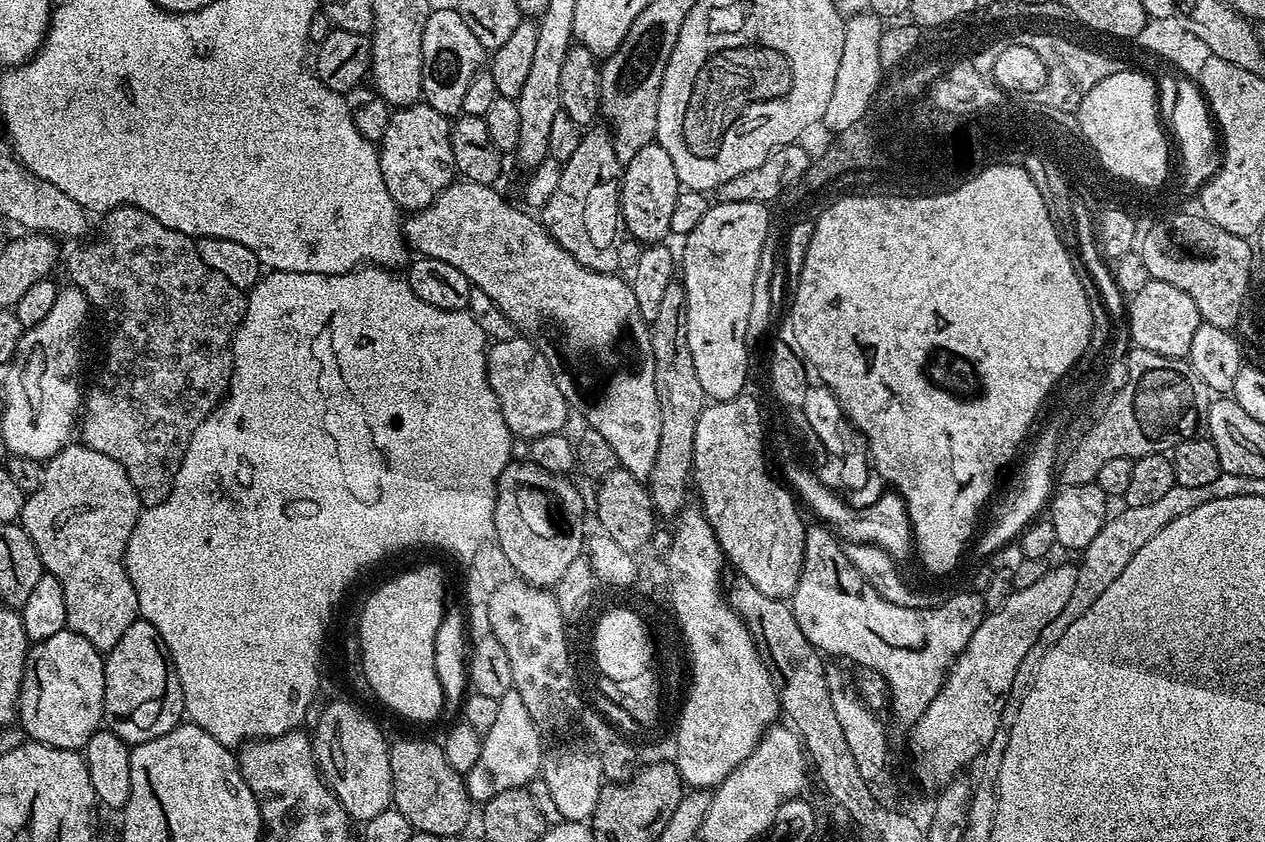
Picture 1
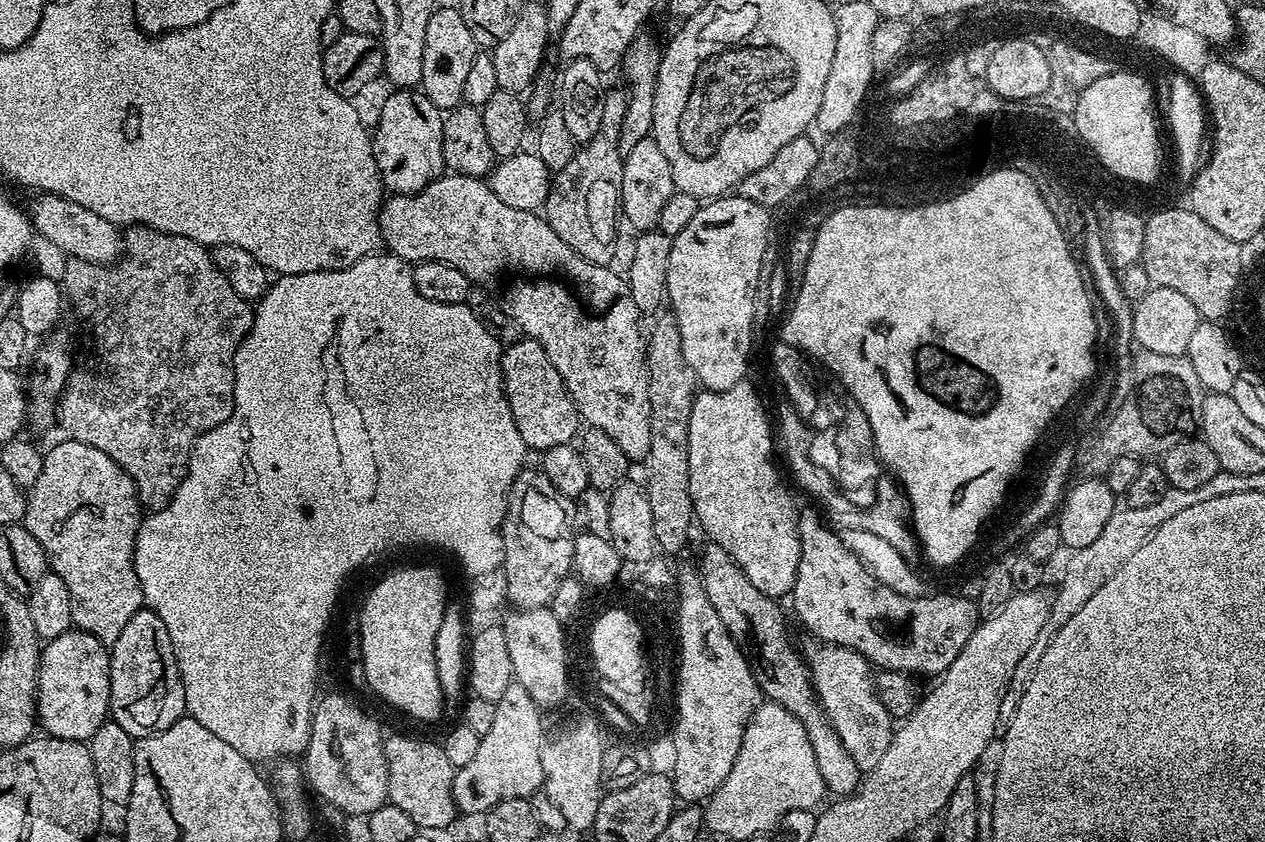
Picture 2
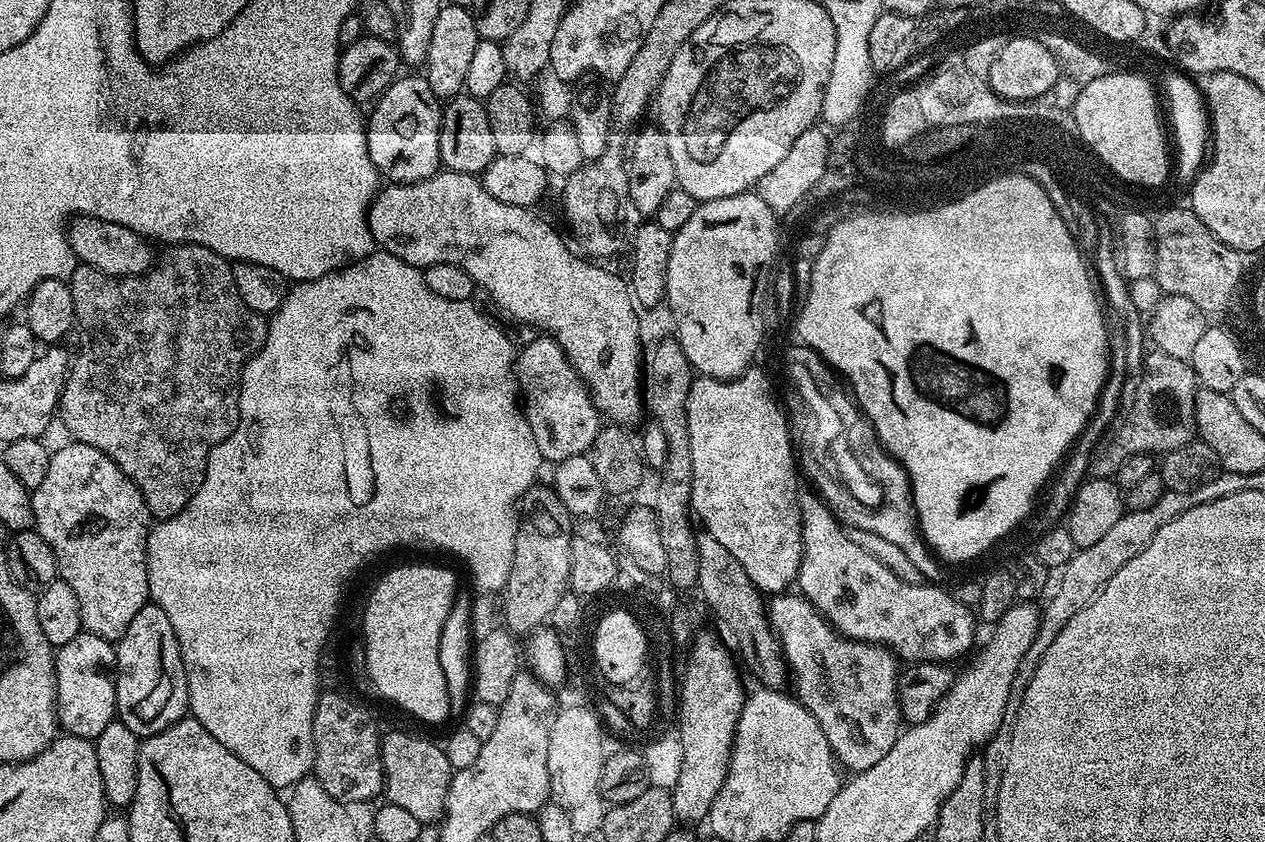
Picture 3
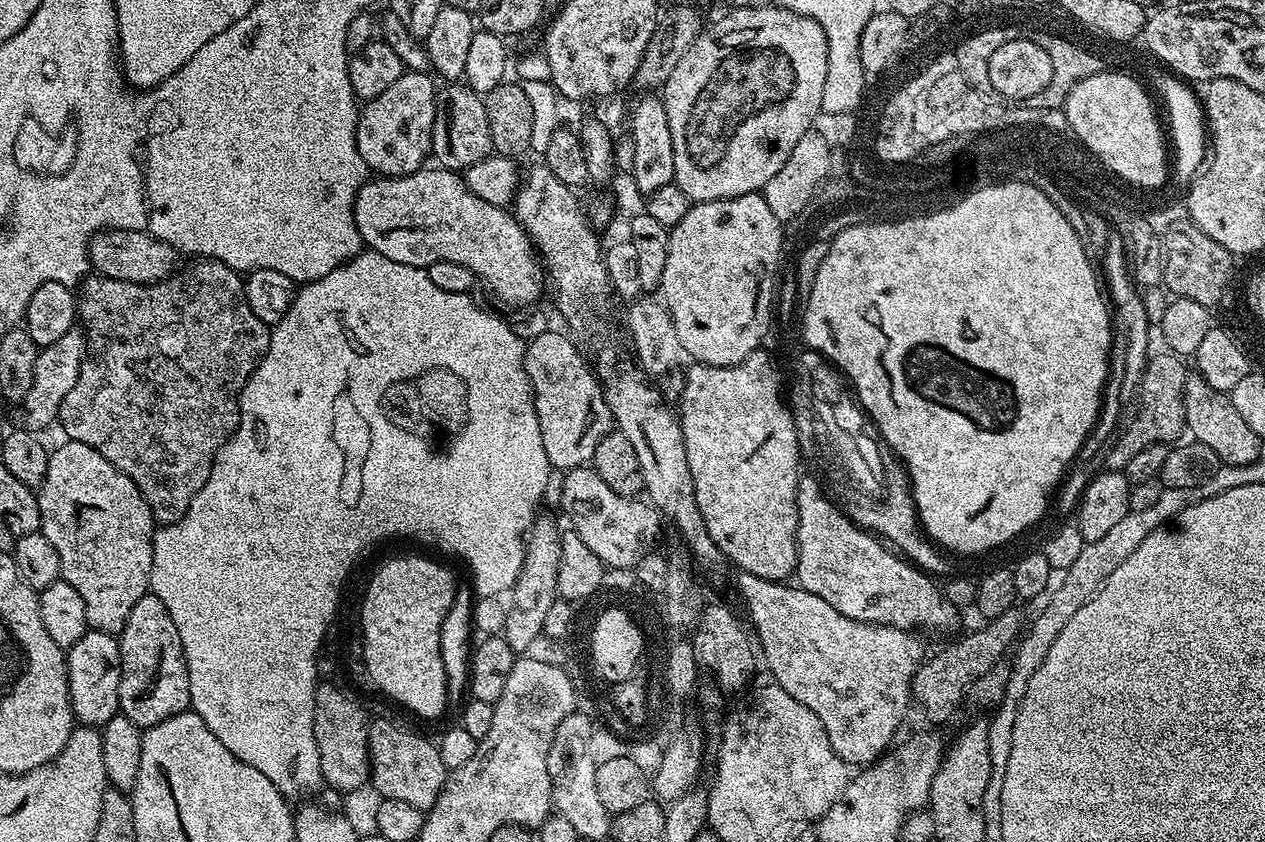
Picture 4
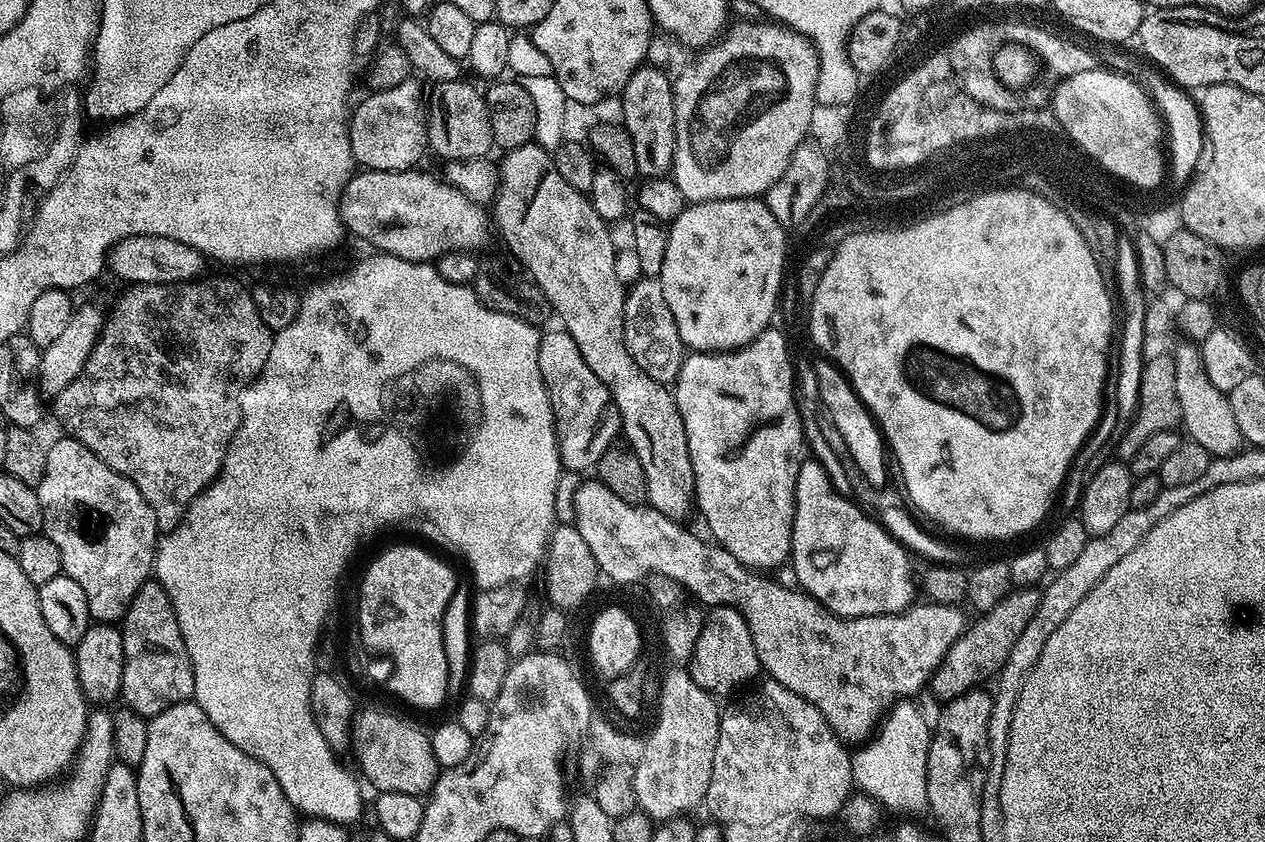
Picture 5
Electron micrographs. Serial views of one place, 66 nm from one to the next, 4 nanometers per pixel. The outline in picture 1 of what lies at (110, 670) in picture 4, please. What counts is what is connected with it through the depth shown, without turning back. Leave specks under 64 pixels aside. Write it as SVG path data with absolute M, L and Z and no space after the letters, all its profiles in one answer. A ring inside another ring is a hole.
M65 630L58 634L53 634L45 640L37 640L30 648L30 663L20 681L20 695L18 697L18 724L22 729L23 735L29 741L37 744L49 744L55 748L71 748L73 750L83 749L84 744L95 734L101 731L102 721L105 719L104 714L104 691L106 690L106 678L104 677L104 661L105 657L95 648L86 638L82 638L82 634Z

